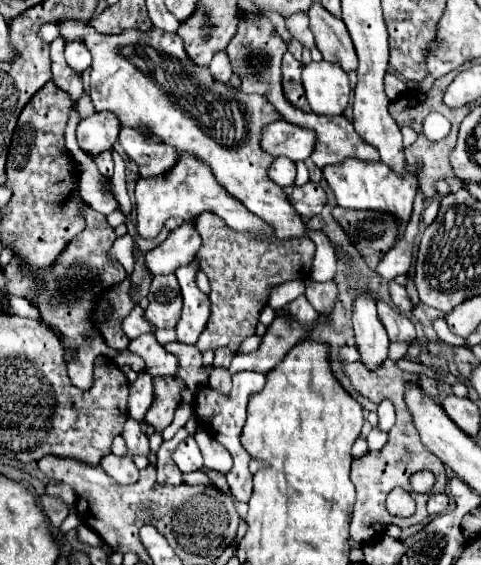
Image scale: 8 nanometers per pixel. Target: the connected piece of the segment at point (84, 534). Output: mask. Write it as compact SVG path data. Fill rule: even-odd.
M84 524L78 526L78 538L82 542L88 542L90 546L102 546L102 540L98 538L98 534L94 530L90 530L88 526L84 526Z

